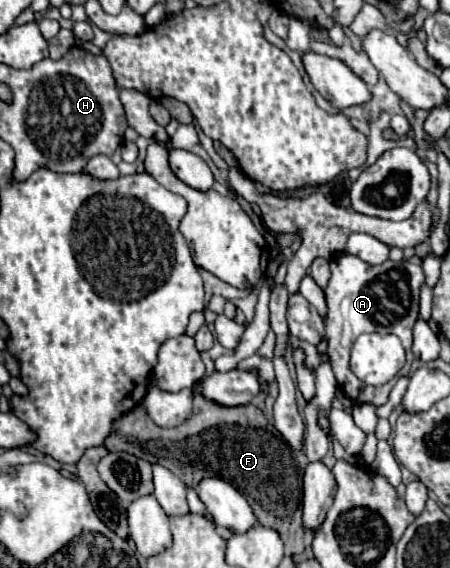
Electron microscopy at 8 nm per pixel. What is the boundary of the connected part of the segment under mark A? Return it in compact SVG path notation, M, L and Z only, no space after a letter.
M341 253L337 259L331 259L331 277L329 285L325 289L327 299L327 321L325 321L325 333L329 339L329 363L333 367L335 379L341 387L341 391L353 401L353 403L375 403L383 405L389 399L389 393L395 385L395 381L389 381L383 387L371 387L367 383L361 383L351 371L349 371L349 347L353 345L353 339L361 333L393 333L401 339L405 351L407 351L407 363L401 369L401 375L407 375L413 353L411 353L411 329L419 315L419 289L425 281L423 269L419 265L413 265L409 261L385 261L381 265L367 265L357 255Z

